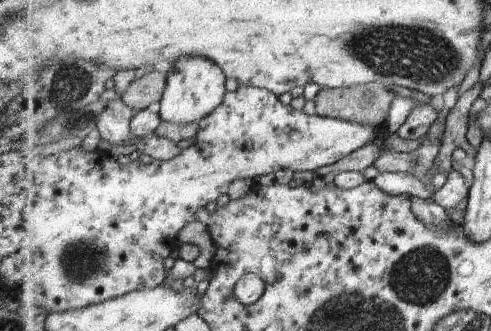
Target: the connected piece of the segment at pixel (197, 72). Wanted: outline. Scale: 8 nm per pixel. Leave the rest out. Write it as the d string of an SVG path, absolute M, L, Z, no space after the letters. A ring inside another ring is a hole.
M191 55L190 57L181 57L175 64L166 69L167 80L164 97L160 102L160 115L163 120L171 121L174 123L190 123L200 122L208 114L211 114L224 102L224 96L227 95L227 88L225 88L225 82L227 82L228 76L225 71L213 60L199 56Z

